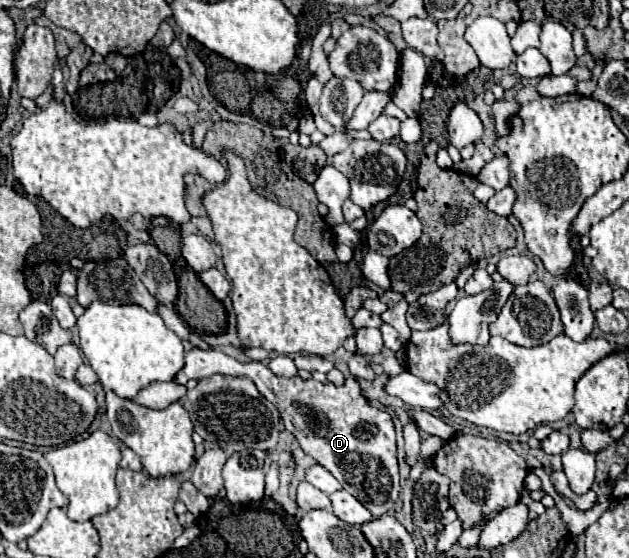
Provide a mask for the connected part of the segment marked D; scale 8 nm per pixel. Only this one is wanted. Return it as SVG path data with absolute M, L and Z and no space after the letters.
M192 349L186 353L186 365L184 369L178 373L176 381L178 383L186 383L190 379L204 379L210 375L226 375L226 377L248 377L254 381L254 385L258 387L258 391L276 405L276 409L280 411L286 429L300 441L304 453L308 453L310 457L314 457L322 467L326 467L340 483L342 487L354 495L374 517L386 515L400 493L400 483L398 483L398 459L396 459L396 433L394 433L394 423L390 413L372 407L366 397L362 395L362 389L358 385L356 379L346 379L346 383L342 387L336 387L332 383L318 383L314 379L300 379L300 377L276 377L264 363L260 361L238 361L234 357L228 357L222 351L210 349L210 351L202 351L202 349Z

